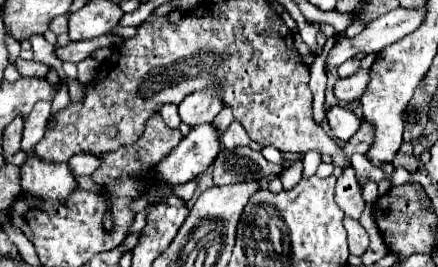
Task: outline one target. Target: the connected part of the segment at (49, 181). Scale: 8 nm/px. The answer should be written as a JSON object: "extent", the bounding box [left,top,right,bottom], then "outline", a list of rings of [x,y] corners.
{"extent":[22,150,76,202],"outline":[[[26,150],[28,158],[22,164],[22,190],[38,198],[52,198],[64,202],[64,198],[76,188],[76,180],[68,168],[68,162],[50,164],[40,162],[32,150]]]}

